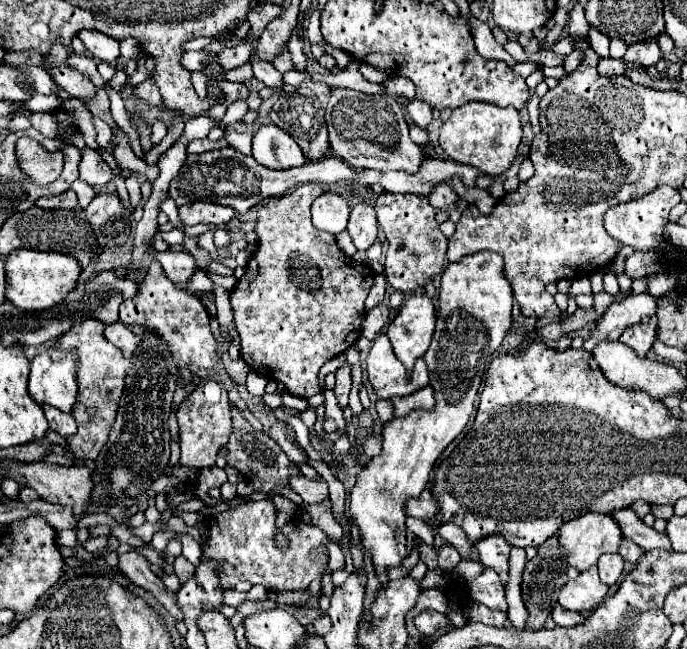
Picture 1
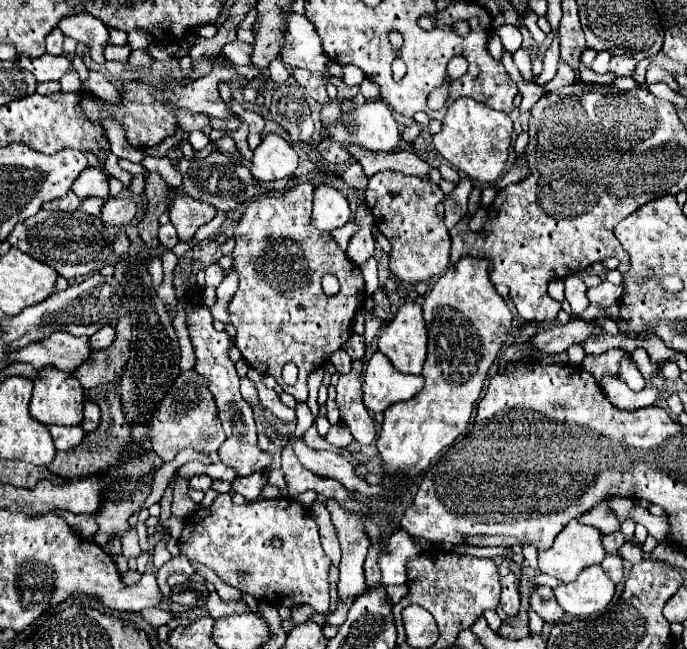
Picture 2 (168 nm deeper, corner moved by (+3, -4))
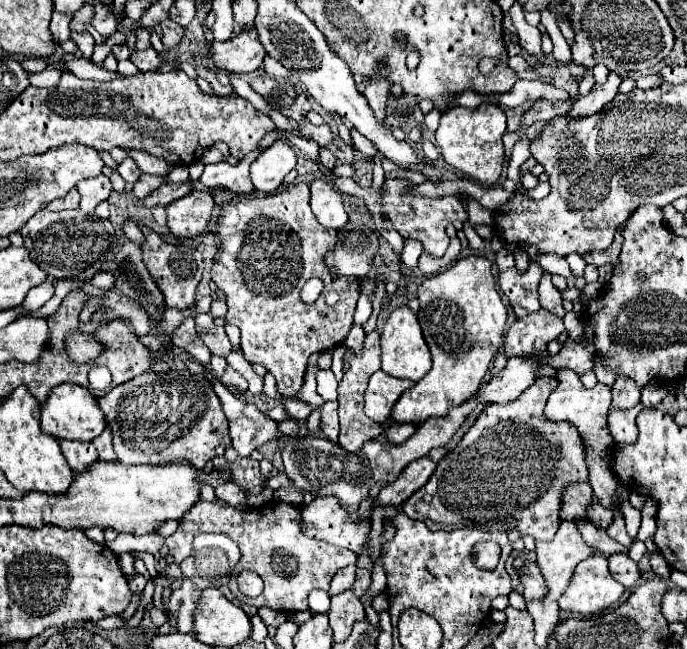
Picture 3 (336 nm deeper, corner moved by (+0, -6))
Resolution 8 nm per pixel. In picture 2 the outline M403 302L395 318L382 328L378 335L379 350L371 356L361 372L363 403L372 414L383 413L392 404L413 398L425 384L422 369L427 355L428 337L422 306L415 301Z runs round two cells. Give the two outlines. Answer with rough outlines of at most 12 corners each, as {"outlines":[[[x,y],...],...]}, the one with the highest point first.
{"outlines":[[[403,301],[378,335],[402,374],[422,374],[428,337],[422,306]],[[380,350],[361,377],[372,414],[413,398],[422,374],[402,374]]]}

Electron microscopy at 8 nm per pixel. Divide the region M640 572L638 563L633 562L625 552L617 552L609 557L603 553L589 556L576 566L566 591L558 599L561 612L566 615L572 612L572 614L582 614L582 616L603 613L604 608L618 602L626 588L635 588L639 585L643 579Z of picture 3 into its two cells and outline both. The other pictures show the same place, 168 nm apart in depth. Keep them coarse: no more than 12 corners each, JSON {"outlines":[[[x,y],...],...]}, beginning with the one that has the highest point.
{"outlines":[[[625,552],[607,557],[610,575],[635,588],[642,574]],[[607,556],[576,566],[558,599],[566,615],[601,614],[626,587],[610,575]]]}

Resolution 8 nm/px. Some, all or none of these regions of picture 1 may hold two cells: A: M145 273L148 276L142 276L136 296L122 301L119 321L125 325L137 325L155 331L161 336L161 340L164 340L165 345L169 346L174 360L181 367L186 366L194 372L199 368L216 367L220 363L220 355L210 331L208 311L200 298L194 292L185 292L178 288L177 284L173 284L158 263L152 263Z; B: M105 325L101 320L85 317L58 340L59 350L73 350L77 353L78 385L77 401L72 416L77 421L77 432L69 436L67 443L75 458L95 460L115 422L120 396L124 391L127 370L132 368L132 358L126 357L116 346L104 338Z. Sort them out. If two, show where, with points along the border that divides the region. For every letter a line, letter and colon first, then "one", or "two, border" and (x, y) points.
A: one
B: one

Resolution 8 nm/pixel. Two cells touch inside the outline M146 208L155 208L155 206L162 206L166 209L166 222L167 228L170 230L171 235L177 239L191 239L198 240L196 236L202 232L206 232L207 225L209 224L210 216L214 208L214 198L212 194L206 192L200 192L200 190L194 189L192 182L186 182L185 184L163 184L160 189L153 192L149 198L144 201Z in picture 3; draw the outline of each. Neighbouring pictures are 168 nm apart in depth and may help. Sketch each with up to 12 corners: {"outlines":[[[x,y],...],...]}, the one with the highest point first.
{"outlines":[[[192,182],[163,184],[144,205],[149,209],[166,207],[191,194]],[[196,189],[165,207],[171,235],[198,240],[207,230],[212,194]]]}

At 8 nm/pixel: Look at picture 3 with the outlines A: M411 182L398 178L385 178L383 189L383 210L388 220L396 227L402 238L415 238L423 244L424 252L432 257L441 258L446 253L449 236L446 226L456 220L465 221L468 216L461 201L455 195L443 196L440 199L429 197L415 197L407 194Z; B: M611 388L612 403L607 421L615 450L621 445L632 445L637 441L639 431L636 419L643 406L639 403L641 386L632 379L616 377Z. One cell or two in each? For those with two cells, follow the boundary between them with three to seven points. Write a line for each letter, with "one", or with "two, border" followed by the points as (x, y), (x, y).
A: one
B: two, border (639, 403), (627, 409), (609, 411)

